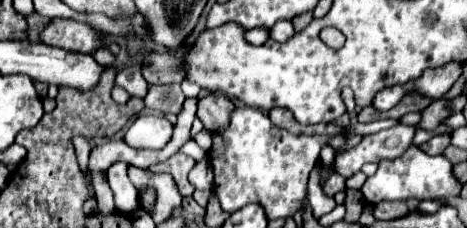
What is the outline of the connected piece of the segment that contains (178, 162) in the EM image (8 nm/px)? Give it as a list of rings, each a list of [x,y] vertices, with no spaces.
[[[174,153],[170,159],[166,159],[162,163],[156,163],[156,165],[150,165],[146,171],[148,173],[168,173],[168,175],[172,175],[172,179],[178,185],[180,195],[182,197],[190,197],[194,193],[194,187],[188,181],[188,171],[192,167],[194,167],[194,159],[192,157],[182,155],[182,153]]]

